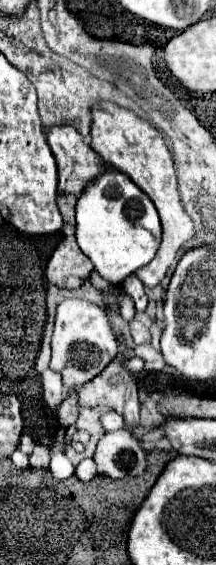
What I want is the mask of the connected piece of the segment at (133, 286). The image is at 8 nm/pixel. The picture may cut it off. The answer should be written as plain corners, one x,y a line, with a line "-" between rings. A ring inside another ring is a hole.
130,275
128,279
124,279
122,283
124,291
134,299
136,303
136,311
144,311
146,309
146,303
148,303
148,297
144,293
144,285
140,283
140,279
136,275

